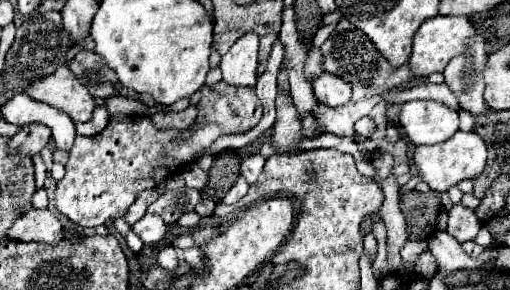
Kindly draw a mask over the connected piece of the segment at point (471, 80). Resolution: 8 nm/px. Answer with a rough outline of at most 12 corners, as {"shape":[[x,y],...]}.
{"shape":[[477,34],[465,54],[445,68],[459,106],[485,114],[483,70],[487,50]]}

